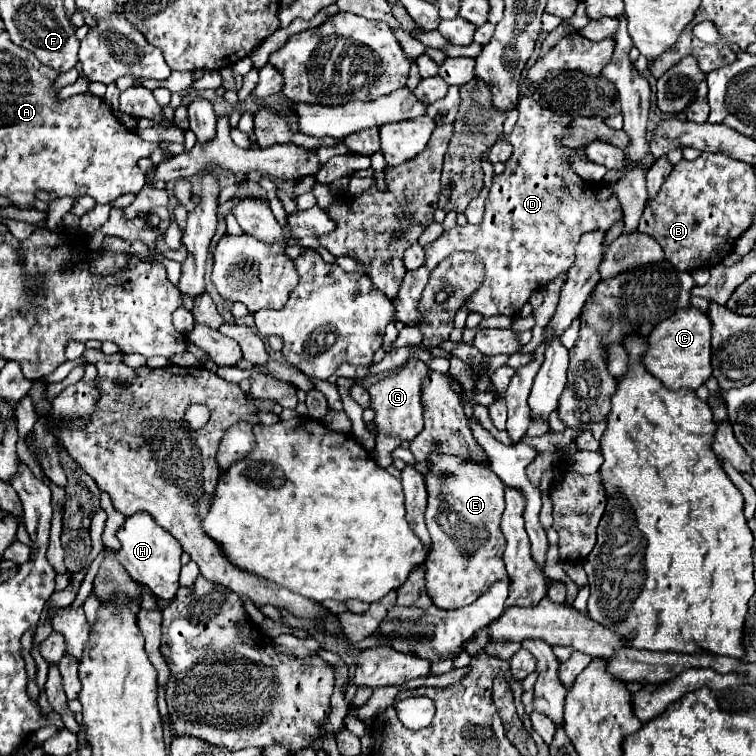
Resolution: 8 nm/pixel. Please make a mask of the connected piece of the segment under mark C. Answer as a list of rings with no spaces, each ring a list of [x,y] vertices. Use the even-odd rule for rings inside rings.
[[[687,307],[683,311],[677,311],[677,315],[661,321],[651,333],[649,333],[649,347],[641,357],[641,363],[645,369],[655,375],[667,389],[697,389],[711,377],[711,327],[709,317],[695,309]]]

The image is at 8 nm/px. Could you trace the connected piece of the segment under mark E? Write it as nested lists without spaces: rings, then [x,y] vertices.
[[[433,455],[429,463],[431,473],[425,475],[429,493],[425,519],[431,533],[431,551],[425,561],[427,595],[439,609],[461,609],[481,597],[493,583],[505,579],[505,537],[499,527],[505,489],[489,467],[445,459],[445,455]]]

